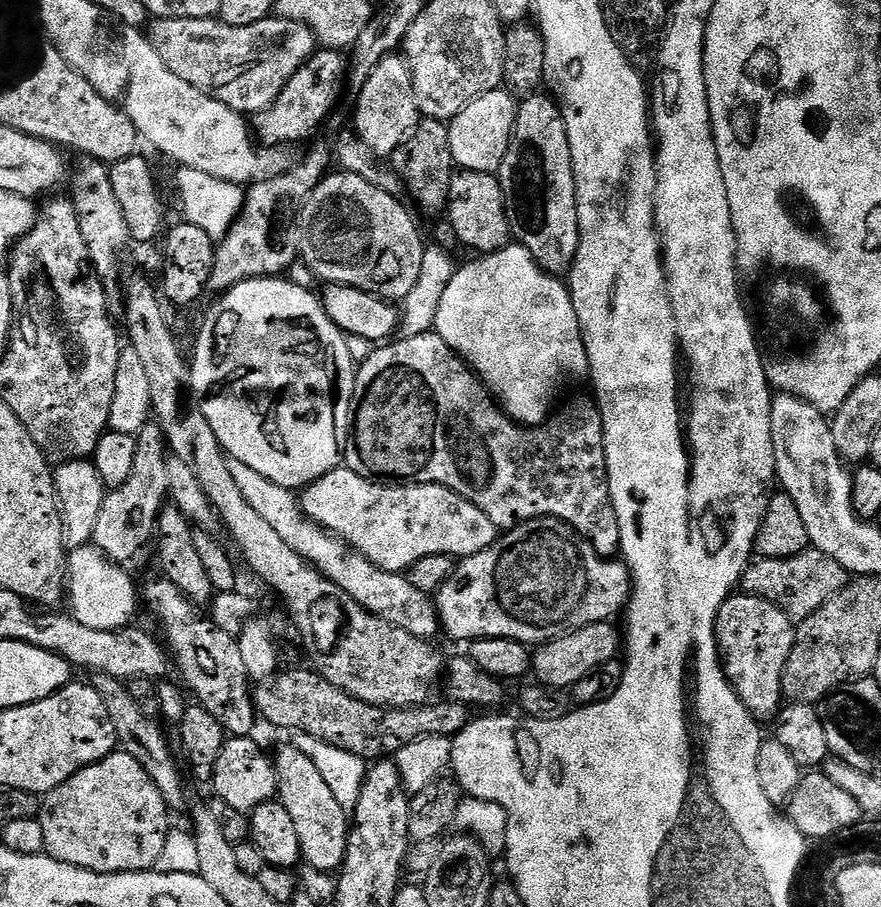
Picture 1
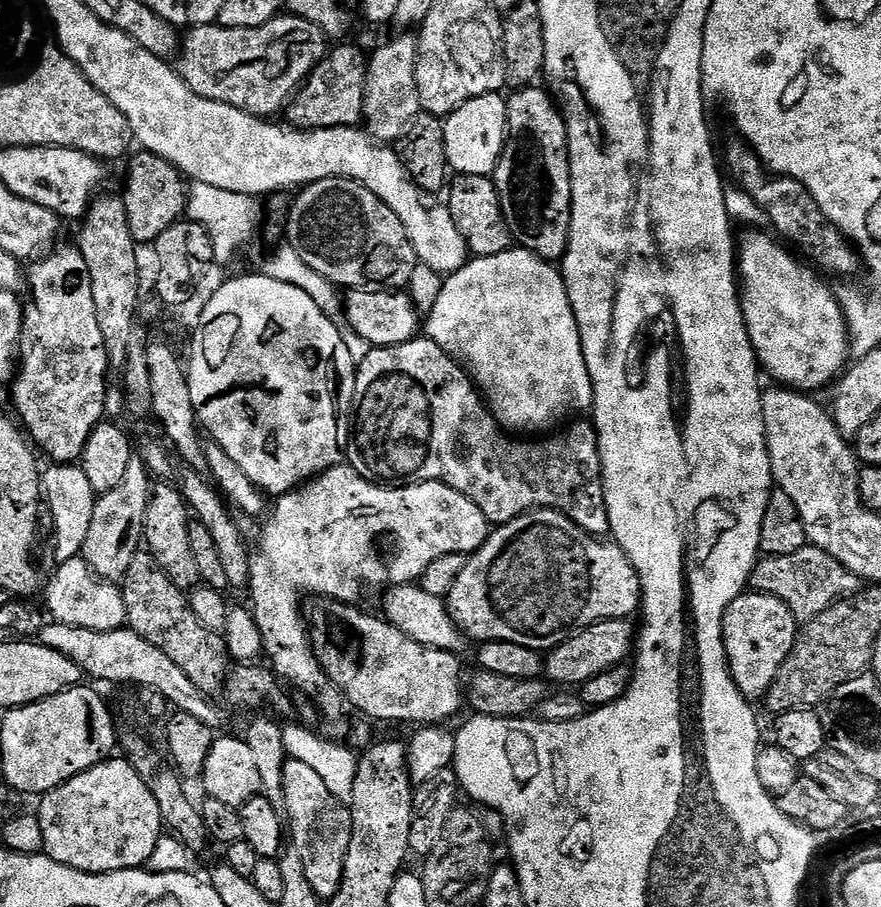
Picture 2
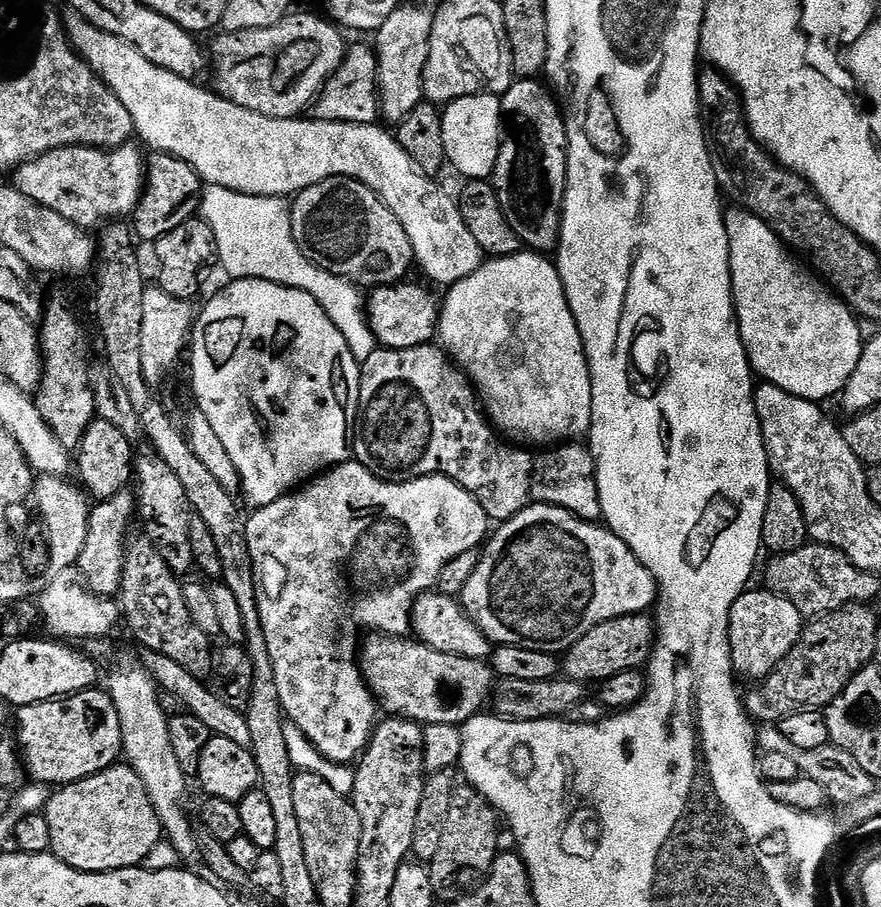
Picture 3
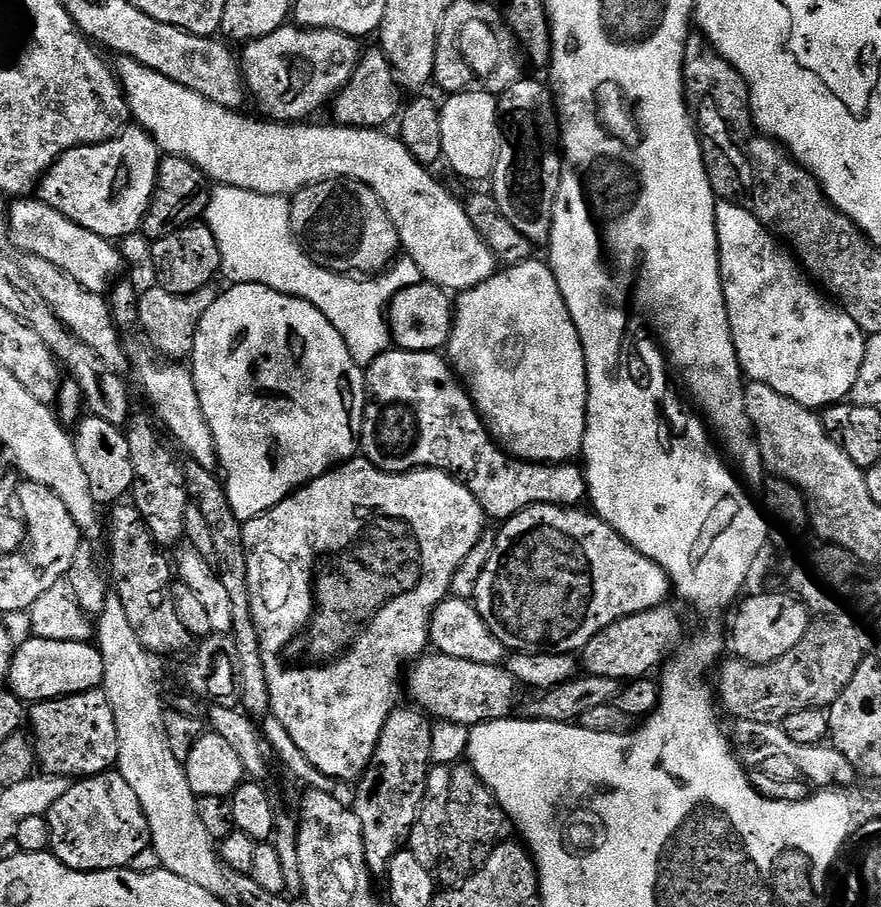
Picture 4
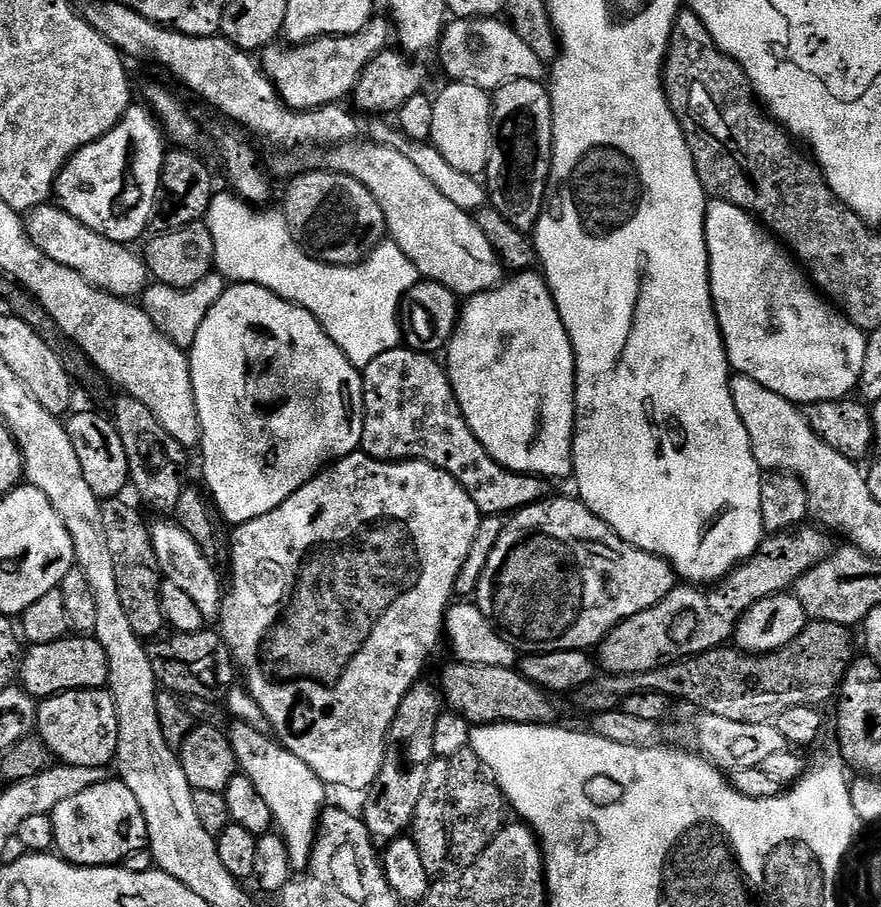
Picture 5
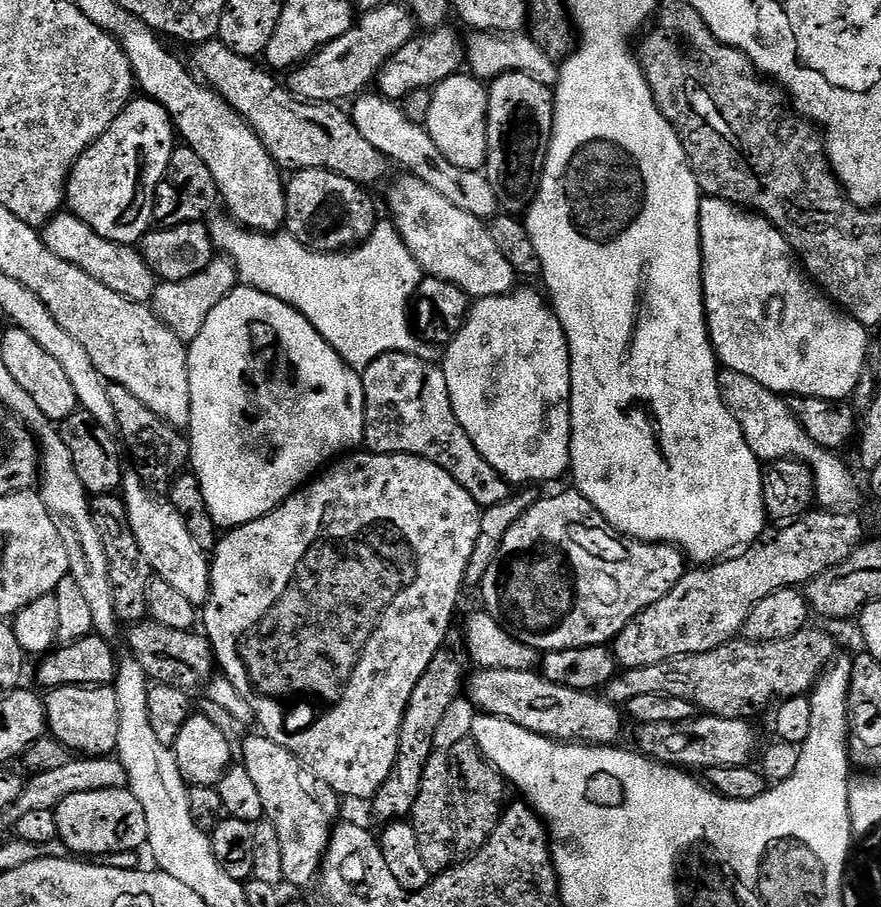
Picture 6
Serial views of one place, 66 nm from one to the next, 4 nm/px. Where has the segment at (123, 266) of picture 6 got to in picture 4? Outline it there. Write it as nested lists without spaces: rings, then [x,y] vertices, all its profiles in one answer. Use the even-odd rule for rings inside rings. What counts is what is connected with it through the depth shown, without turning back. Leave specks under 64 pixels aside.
[[[16,198],[11,201],[8,234],[11,245],[21,248],[24,256],[37,256],[58,266],[58,270],[68,272],[78,286],[99,296],[104,296],[121,279],[120,267],[124,260],[116,249],[119,247],[113,241],[94,234],[94,230],[86,230],[86,226],[70,222],[66,214],[58,214],[54,206],[46,206],[42,199]]]

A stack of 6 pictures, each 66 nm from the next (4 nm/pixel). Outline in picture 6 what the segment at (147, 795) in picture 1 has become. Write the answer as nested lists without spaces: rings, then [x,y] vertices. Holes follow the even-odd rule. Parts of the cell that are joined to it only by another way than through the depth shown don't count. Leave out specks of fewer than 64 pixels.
[[[127,788],[90,790],[90,794],[70,794],[54,810],[58,839],[69,853],[80,858],[103,858],[116,852],[140,852],[147,845],[146,813],[138,798]]]

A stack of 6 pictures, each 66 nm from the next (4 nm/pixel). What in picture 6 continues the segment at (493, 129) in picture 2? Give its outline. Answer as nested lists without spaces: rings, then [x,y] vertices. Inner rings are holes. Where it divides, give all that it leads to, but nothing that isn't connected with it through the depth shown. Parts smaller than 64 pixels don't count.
[[[457,74],[446,78],[441,84],[431,89],[432,101],[426,127],[434,146],[462,170],[481,171],[488,163],[488,89],[471,74]]]

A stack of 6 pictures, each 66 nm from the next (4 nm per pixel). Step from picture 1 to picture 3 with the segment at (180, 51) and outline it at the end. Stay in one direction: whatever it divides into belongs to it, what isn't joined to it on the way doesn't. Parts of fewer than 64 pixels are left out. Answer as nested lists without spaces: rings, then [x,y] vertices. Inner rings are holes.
[[[296,12],[284,16],[282,22],[266,26],[262,30],[224,32],[210,44],[210,60],[216,64],[212,80],[216,95],[234,102],[238,107],[266,114],[266,118],[295,120],[303,117],[316,103],[317,96],[324,90],[324,83],[342,66],[346,43],[345,33],[331,19],[323,15],[311,16],[308,12]]]

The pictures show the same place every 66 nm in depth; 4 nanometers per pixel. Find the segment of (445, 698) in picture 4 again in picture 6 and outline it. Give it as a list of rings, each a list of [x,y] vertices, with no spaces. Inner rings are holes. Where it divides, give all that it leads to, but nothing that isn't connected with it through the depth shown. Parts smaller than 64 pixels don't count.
[[[481,668],[473,671],[466,684],[466,699],[475,706],[477,713],[509,720],[514,722],[514,726],[522,726],[551,740],[612,746],[624,732],[625,717],[617,705],[591,692],[558,686],[536,670],[527,672]]]

